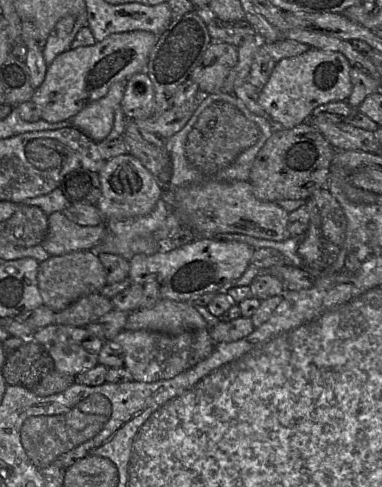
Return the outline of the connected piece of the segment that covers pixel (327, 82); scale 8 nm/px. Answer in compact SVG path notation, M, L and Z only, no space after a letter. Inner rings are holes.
M311 48L275 64L267 83L260 89L258 103L276 126L295 127L306 122L317 106L347 101L352 92L350 70L348 59L340 52Z

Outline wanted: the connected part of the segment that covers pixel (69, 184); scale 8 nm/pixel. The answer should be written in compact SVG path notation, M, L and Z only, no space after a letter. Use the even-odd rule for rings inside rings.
M78 169L67 174L59 188L71 205L96 205L101 197L99 174Z

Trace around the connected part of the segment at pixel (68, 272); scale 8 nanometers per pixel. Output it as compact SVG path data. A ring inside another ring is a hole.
M79 250L50 256L38 267L37 281L44 305L55 313L67 308L79 298L100 292L106 285L106 269L91 250Z

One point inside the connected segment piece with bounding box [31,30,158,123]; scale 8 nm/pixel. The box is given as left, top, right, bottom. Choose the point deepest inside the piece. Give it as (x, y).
(77, 77)

